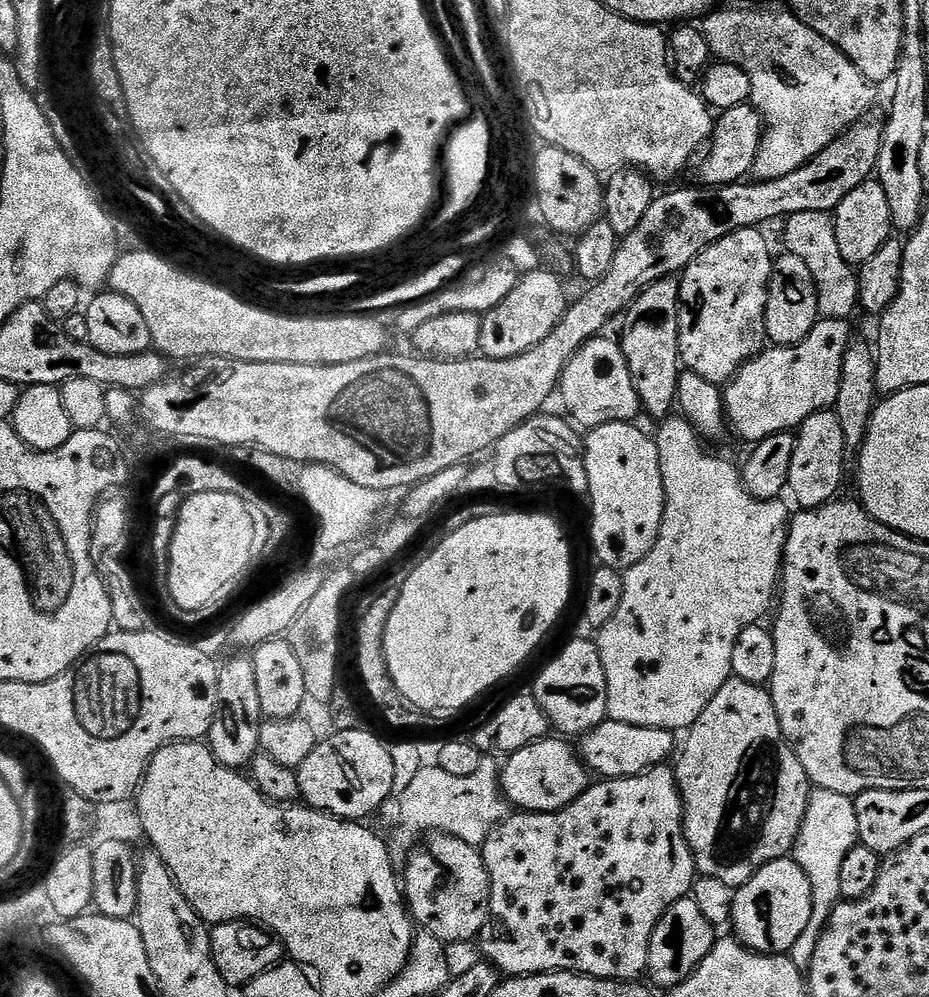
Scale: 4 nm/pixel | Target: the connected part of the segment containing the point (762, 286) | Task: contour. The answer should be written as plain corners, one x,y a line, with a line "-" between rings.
740,228
734,234
726,234
726,238
718,238
718,242
714,242
706,250
702,250
702,254
698,254
698,258
694,258
694,262
690,262
679,277
680,281
680,337
678,338
678,346
680,347
680,362
687,371
698,374
701,378
706,378
706,382
711,384
727,385
728,381
735,376
736,371
744,365
747,360
753,356
763,352
768,340
768,331
766,330
766,302
768,301
768,283
772,277
772,262
774,252
768,249
768,240
763,236
760,228

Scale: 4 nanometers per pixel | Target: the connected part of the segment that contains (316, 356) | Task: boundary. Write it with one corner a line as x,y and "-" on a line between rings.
148,250
147,252
128,252
117,255
114,266
108,275
107,287
113,292
117,292
122,298
130,298
130,302
134,302
134,306
138,306
139,312
142,314
146,326
150,329
150,338
152,339
152,348
159,352
165,358
173,356
176,360
192,360
195,356
225,356
228,362
254,362
255,364
341,364
342,362
358,362
362,358
370,358
371,356
379,356
385,351
384,348
388,344
388,332
384,329
383,319
377,318
372,314
351,314
352,316
331,316
325,314
323,316
313,316
311,314
298,314
302,316
279,316
281,314
276,310
269,310
267,307
256,307
249,303
247,299
241,298
235,291
228,291
226,287
219,283
208,283
197,279
184,279
176,272
169,270
167,264
161,264
159,260
154,259
156,252

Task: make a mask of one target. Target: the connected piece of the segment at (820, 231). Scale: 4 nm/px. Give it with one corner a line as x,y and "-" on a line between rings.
806,210
806,214
794,214
783,221
784,227
784,248
793,252
802,262
806,262
806,267
810,269
810,274
814,278
814,286
818,294
818,310
825,320
848,320
852,311
857,311
860,302
860,278
857,269
842,258
838,250
838,238
834,238
834,222
832,216
826,212
818,210

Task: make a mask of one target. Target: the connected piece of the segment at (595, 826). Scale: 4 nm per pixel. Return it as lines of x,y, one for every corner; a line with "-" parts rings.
657,766
649,772
643,772
637,776
630,778
622,778
621,780
605,780
593,783
586,791
584,791
578,799
570,802
570,806
566,806
561,812
525,812
517,811
515,814
505,815
504,819
489,832
488,837
484,839
482,851
484,854
484,865
488,871
490,878
490,919
483,930
480,931
478,937
478,945
480,944
480,952
487,963
492,964
495,968
499,968
505,977
515,978
517,976
539,976
546,972
578,972
581,976
593,976
599,980
627,980
635,981
637,978
643,977
648,971
648,951
650,950
650,938
654,934
654,930
658,926
658,922
662,918
662,914
666,914
666,910
670,910
670,906
674,906
674,902
685,899
689,895
688,892
692,888
692,883
698,880
696,871
696,863
692,857
690,846
684,837
684,804
680,800
680,787
676,785
676,774
671,767

